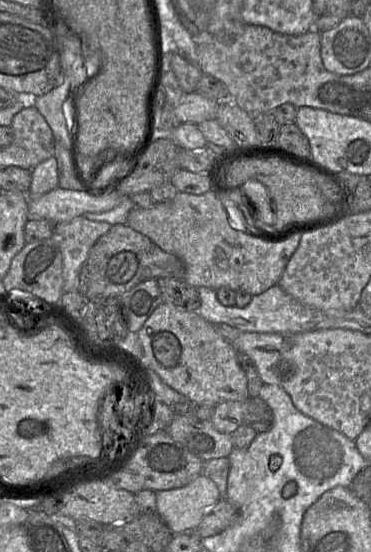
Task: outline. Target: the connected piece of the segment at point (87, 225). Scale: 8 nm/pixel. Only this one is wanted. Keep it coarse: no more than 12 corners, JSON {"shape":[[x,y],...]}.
{"shape":[[85,216],[54,226],[62,294],[78,291],[89,251],[111,226]]}

